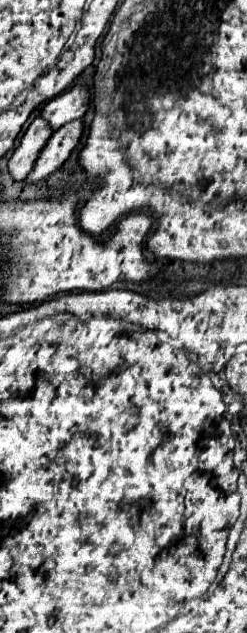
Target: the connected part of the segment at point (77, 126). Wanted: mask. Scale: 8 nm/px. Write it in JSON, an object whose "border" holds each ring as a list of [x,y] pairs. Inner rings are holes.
{"border":[[[71,121],[63,125],[59,131],[53,131],[47,139],[45,147],[41,149],[41,155],[37,157],[37,163],[33,165],[33,171],[27,175],[25,183],[39,183],[47,175],[51,175],[55,169],[63,165],[63,161],[69,157],[69,153],[77,147],[79,137],[83,131],[83,121]]]}

